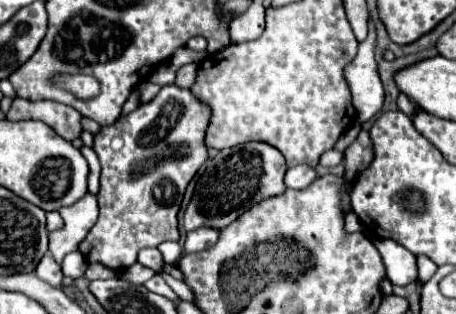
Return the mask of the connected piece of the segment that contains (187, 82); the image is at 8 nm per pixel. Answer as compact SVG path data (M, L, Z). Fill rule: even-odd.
M184 65L184 67L180 67L178 71L176 71L176 85L178 87L190 87L192 83L194 83L194 75L196 75L196 69L198 69L198 65Z

